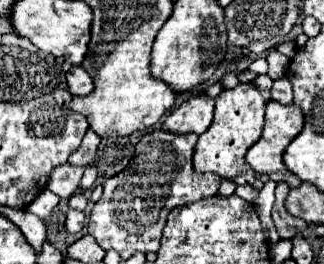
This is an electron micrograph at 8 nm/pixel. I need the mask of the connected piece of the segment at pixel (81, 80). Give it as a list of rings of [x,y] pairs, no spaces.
[[[71,67],[67,73],[67,83],[71,95],[89,95],[93,91],[93,79],[83,67]]]

